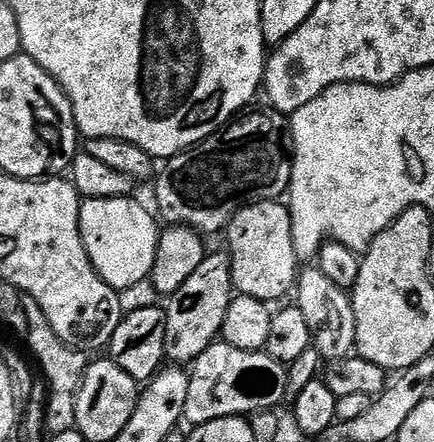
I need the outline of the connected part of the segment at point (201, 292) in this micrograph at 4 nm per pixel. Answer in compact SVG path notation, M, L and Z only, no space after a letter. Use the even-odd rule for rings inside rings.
M209 253L202 260L202 264L198 264L198 269L194 272L194 276L190 276L190 280L186 280L186 284L182 284L182 288L178 288L178 292L171 295L169 302L172 303L166 306L165 359L169 363L172 362L172 364L184 364L180 362L191 364L195 362L198 356L202 356L202 352L206 352L206 348L221 337L224 321L226 320L226 312L230 308L233 297L232 269L228 266L227 253Z

